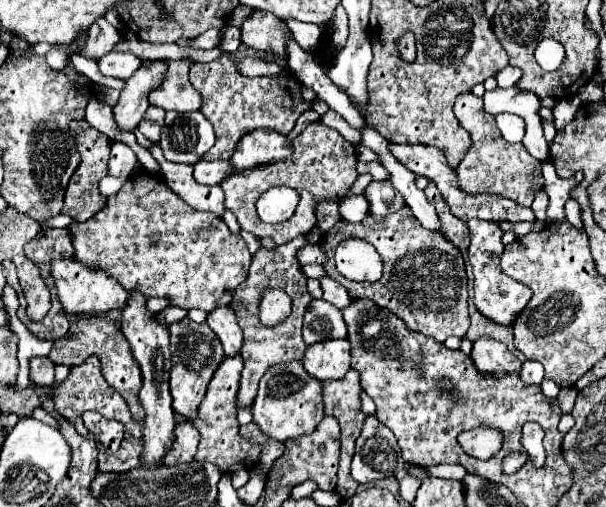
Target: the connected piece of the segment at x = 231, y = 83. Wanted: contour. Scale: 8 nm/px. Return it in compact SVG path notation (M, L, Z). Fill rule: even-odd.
M241 45L237 49L237 53L225 53L211 63L195 63L191 67L189 81L203 97L201 113L213 125L215 135L217 135L217 143L203 155L207 161L229 159L233 155L239 139L257 127L271 127L271 129L277 129L279 133L287 135L295 127L295 121L299 119L299 115L311 107L311 103L303 101L301 83L293 75L285 75L279 79L243 77L237 73L235 55L249 55L249 57L261 57L267 61L285 63L283 59L277 59L277 57L265 55L265 53L257 53L257 51L251 51L249 47Z

